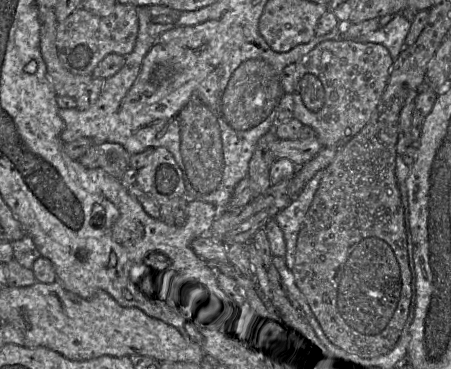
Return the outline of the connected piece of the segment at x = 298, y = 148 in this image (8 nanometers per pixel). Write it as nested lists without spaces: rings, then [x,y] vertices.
[[[317,137],[311,139],[281,140],[272,144],[272,153],[276,159],[288,159],[297,167],[309,162],[322,149],[323,145]]]

